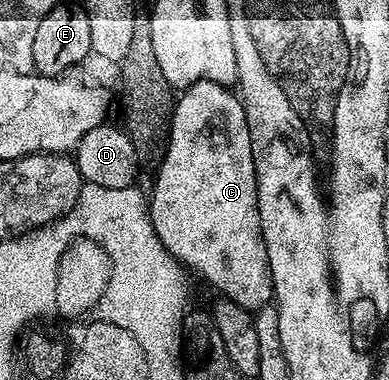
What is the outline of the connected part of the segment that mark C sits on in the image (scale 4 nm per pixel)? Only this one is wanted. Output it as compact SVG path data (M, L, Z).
M205 79L203 81L193 81L187 89L183 90L175 98L172 116L170 118L170 128L166 148L158 162L160 170L156 173L156 182L152 185L152 198L149 196L146 201L146 211L154 223L154 231L158 239L162 239L162 247L166 247L168 254L174 258L182 259L183 264L189 270L197 269L210 284L217 290L217 294L229 297L234 303L238 303L242 308L249 311L257 311L264 304L273 300L272 272L268 266L268 256L266 255L266 243L262 235L260 226L260 212L258 211L258 191L256 190L256 168L254 167L254 155L252 154L252 140L250 131L246 123L244 114L244 102L240 100L235 92L227 89L227 84L216 79Z

